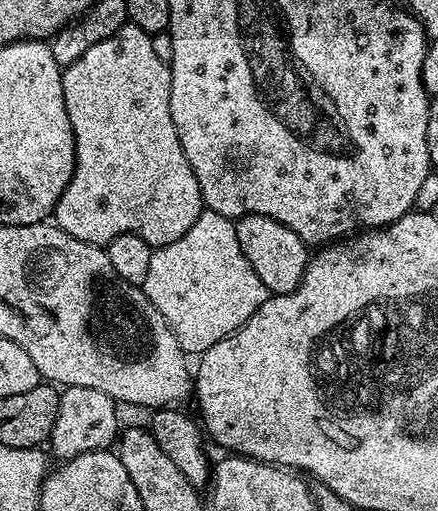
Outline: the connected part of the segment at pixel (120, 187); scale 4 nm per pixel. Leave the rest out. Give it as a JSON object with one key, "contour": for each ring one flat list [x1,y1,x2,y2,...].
{"contour":[[127,24,123,28,119,28,119,32,115,32,115,36,107,36,107,40,95,44,88,52,83,52,83,56,79,56,79,60,64,67,61,79,63,80,63,100,67,104,67,116,71,116,71,128,75,136,75,172,71,176,63,196,59,196,57,207,53,209,51,215,52,221,63,232,67,232,67,236,75,236,75,240,83,240,87,244,102,248,107,247,116,237,124,234,141,237,152,248,166,246,179,240,179,236,183,236,183,232,187,232,187,228,191,228,191,224,195,224,195,220,202,212,203,203,199,180,195,180,195,172,191,172,191,164,187,164,183,144,179,144,175,120,171,120,169,64,159,60,159,55,151,49,151,36,147,32,143,32,143,28]]}

